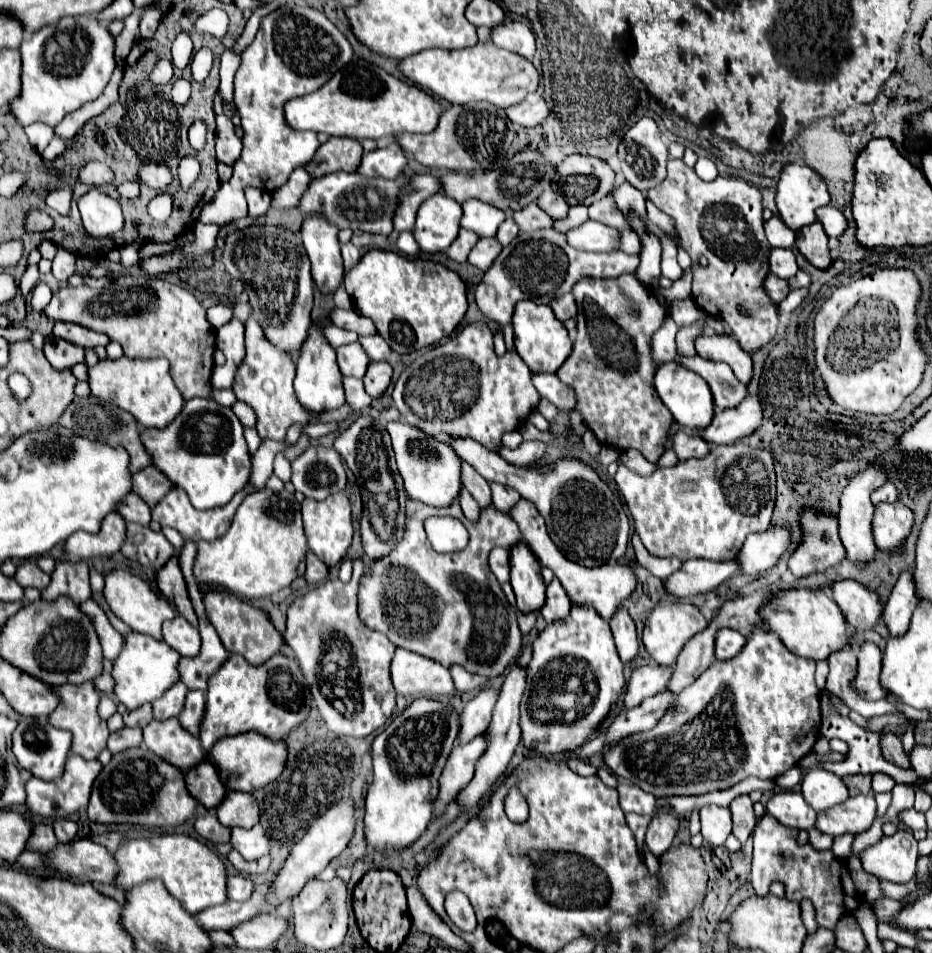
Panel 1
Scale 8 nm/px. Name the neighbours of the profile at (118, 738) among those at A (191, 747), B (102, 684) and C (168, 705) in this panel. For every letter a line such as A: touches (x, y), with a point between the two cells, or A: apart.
A: touches (142, 737)
B: apart
C: apart

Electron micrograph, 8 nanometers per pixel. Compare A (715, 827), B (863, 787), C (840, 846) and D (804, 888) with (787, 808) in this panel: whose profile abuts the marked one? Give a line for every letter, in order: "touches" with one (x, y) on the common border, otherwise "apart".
A: apart
B: apart
C: apart
D: touches (782, 824)

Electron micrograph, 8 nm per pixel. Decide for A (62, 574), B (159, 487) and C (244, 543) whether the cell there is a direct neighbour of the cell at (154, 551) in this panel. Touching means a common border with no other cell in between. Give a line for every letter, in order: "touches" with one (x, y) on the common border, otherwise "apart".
A: apart
B: apart
C: apart

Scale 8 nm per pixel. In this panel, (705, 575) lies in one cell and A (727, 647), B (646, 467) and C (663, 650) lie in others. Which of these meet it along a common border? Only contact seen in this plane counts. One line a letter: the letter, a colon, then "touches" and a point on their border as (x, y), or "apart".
A: apart
B: apart
C: touches (679, 599)

